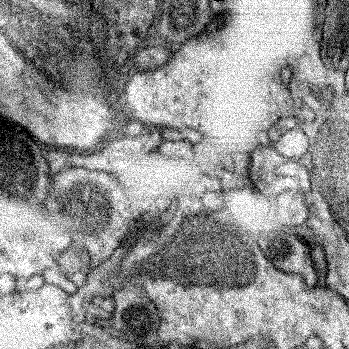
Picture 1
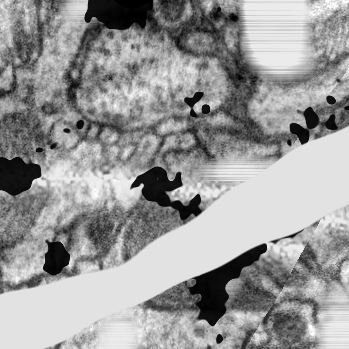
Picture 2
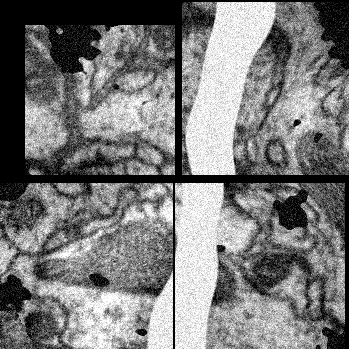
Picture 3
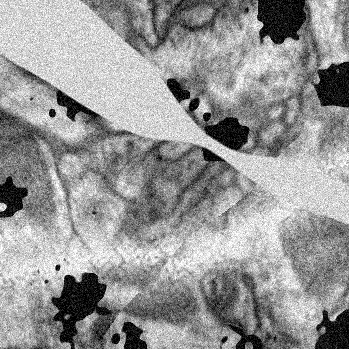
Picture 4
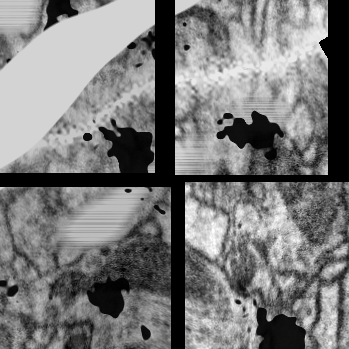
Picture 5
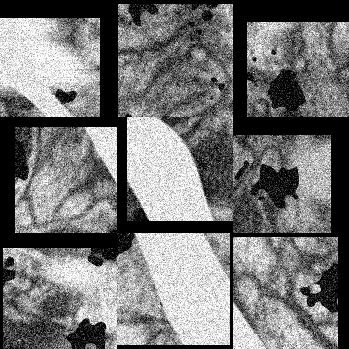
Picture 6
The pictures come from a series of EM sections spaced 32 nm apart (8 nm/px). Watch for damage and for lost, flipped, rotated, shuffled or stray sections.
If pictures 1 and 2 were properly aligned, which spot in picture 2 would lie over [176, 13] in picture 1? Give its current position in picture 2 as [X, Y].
[178, 1]

